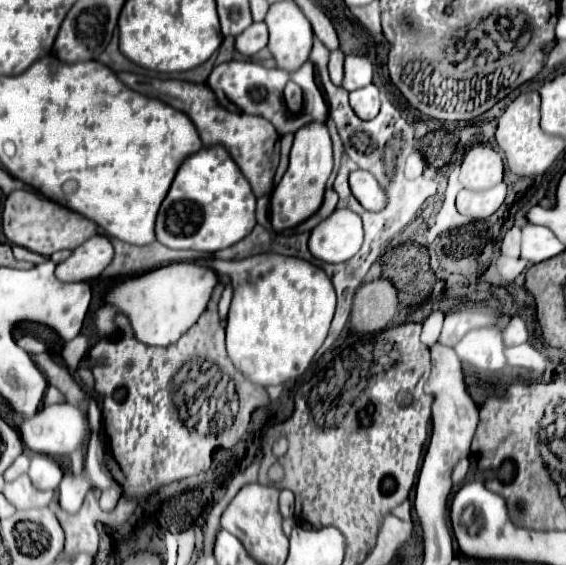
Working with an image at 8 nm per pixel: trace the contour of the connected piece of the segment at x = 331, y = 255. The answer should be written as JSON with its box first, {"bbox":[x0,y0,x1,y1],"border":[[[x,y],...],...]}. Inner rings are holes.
{"bbox":[308,209,362,263],"border":[[[336,209],[310,231],[308,247],[320,261],[342,263],[360,251],[362,241],[362,219],[350,209]]]}

